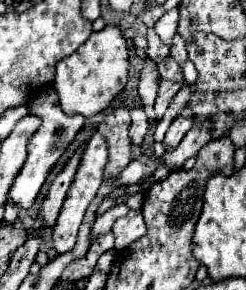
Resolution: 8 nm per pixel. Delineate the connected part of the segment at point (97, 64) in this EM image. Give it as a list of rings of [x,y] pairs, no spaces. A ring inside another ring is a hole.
[[[104,27],[92,33],[76,53],[58,61],[54,89],[60,97],[60,107],[66,115],[92,117],[108,109],[110,103],[124,91],[128,83],[128,45],[118,27]]]

